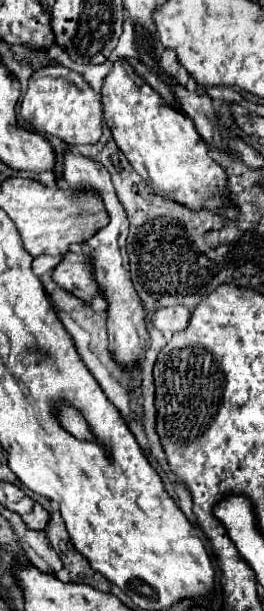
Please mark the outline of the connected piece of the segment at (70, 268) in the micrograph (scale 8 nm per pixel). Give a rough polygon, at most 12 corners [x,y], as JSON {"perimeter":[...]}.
{"perimeter":[[68,252],[52,278],[84,302],[100,294],[88,256]]}

